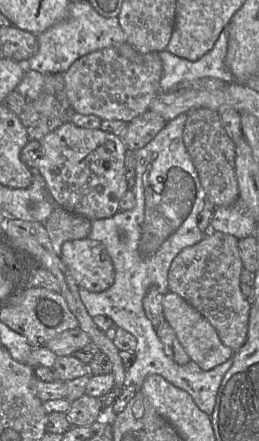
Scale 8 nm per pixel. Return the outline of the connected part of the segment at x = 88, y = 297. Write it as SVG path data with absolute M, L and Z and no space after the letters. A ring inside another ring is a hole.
M187 113L178 115L167 122L164 128L147 145L135 151L136 180L131 189L136 198L135 206L130 210L119 209L109 218L92 220L91 230L87 236L101 242L106 248L115 269L114 282L108 289L99 293L90 292L81 287L79 287L78 291L91 317L107 315L114 321L115 327L123 328L136 338L135 360L127 369L127 383L141 387L148 375L161 375L174 386L190 394L198 408L211 416L218 388L225 373L232 366L233 358L208 371L201 369L192 360L184 365L177 364L165 354L156 329L147 318L143 308L143 298L150 287L156 287L162 294L169 291L168 272L175 256L182 249L198 243L206 236L206 233L200 230L197 225L197 216L205 202L205 191L201 186L196 168L183 142L183 131L187 118Z

